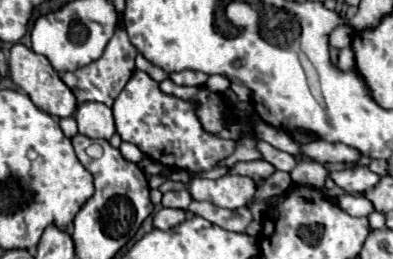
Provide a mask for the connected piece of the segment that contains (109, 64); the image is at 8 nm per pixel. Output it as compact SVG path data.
M120 22L116 26L116 32L112 36L112 40L108 42L102 58L98 58L96 62L84 66L84 68L78 68L74 72L62 72L60 78L64 80L64 84L74 92L78 104L82 102L102 102L106 106L112 108L114 100L118 98L118 94L122 92L122 88L126 86L126 82L132 78L136 66L134 66L134 58L136 58L136 48L132 46L126 30L124 30L124 24Z

